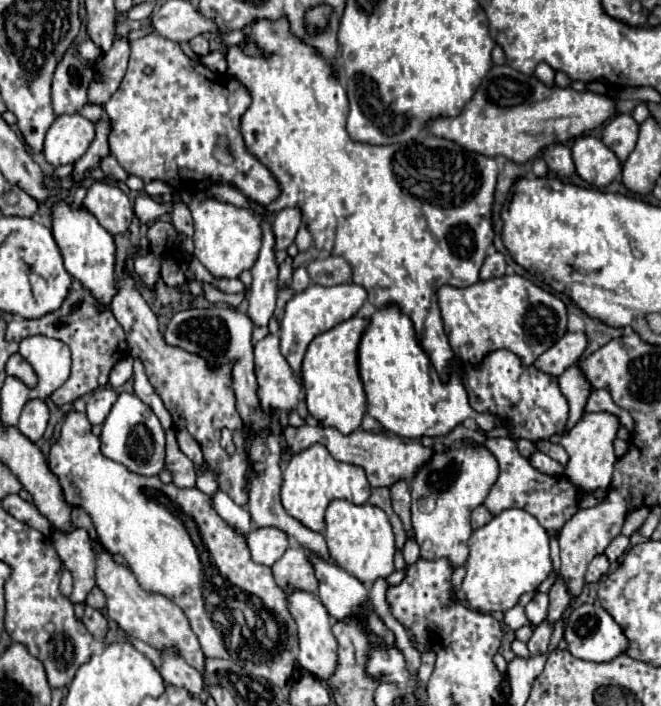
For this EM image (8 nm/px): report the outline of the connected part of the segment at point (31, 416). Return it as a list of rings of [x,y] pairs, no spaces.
[[[31,400],[31,402],[25,402],[23,406],[23,412],[21,412],[21,418],[17,422],[17,428],[33,442],[37,442],[45,428],[47,428],[47,422],[49,422],[49,406],[45,400]]]

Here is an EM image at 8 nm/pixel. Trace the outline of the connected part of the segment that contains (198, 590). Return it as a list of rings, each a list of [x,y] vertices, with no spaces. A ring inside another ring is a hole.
[[[69,412],[69,416],[65,418],[65,422],[63,422],[63,428],[61,428],[61,436],[59,436],[59,440],[51,446],[51,452],[49,452],[49,466],[51,466],[51,470],[53,470],[53,474],[59,478],[59,484],[61,484],[61,488],[63,488],[63,494],[65,494],[65,500],[71,504],[71,506],[81,506],[89,516],[91,516],[91,522],[93,522],[93,526],[95,526],[95,530],[97,530],[97,534],[99,534],[99,540],[101,540],[101,544],[111,552],[111,554],[121,554],[123,558],[125,558],[125,562],[127,562],[127,566],[133,570],[133,574],[137,576],[137,580],[139,580],[139,584],[147,590],[147,592],[153,592],[153,594],[161,594],[161,596],[165,596],[165,598],[169,598],[171,602],[175,602],[183,612],[185,612],[185,616],[189,618],[189,622],[191,622],[191,628],[193,628],[193,632],[197,634],[197,638],[199,638],[199,644],[201,644],[201,648],[203,648],[203,652],[205,652],[205,656],[207,658],[225,658],[225,660],[233,660],[233,662],[239,662],[239,666],[243,666],[243,670],[247,670],[247,674],[251,674],[251,676],[261,676],[261,678],[267,678],[269,682],[275,682],[275,686],[279,686],[279,688],[283,688],[283,686],[291,686],[291,684],[295,684],[295,680],[299,678],[299,664],[297,664],[297,654],[299,654],[299,638],[297,638],[297,630],[295,630],[295,620],[291,618],[291,614],[287,614],[287,594],[275,584],[275,580],[271,578],[271,568],[269,566],[261,566],[261,564],[257,564],[257,562],[253,562],[251,560],[251,556],[249,556],[249,548],[247,548],[247,542],[245,542],[245,536],[241,536],[241,534],[237,534],[225,520],[221,520],[221,516],[213,510],[213,506],[211,506],[211,496],[207,496],[207,494],[203,494],[201,490],[197,490],[197,488],[177,488],[175,484],[163,484],[161,480],[159,480],[159,476],[139,476],[139,474],[133,474],[133,472],[129,472],[123,464],[117,464],[117,462],[113,462],[113,460],[109,460],[109,458],[105,458],[103,454],[101,454],[101,450],[99,450],[99,446],[101,446],[101,440],[99,440],[99,436],[93,436],[91,434],[91,424],[89,424],[89,420],[87,420],[87,416],[85,414],[81,414],[81,412]],[[251,624],[255,624],[255,640],[251,638],[251,640],[247,640],[247,638],[237,638],[235,634],[237,632],[247,632],[247,626],[251,626]]]

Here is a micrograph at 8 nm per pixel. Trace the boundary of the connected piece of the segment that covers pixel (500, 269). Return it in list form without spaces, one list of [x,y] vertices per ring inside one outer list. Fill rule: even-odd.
[[[501,252],[489,254],[483,262],[483,266],[481,266],[479,278],[489,280],[489,278],[495,278],[495,276],[503,276],[503,274],[505,274],[505,256]]]

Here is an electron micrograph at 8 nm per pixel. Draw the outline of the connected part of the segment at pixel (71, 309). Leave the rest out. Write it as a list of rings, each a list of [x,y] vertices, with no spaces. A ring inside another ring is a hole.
[[[83,288],[71,290],[67,294],[65,302],[61,304],[61,308],[51,312],[51,314],[45,314],[43,318],[25,320],[21,316],[13,316],[13,320],[7,324],[5,338],[21,342],[23,338],[35,336],[35,334],[43,334],[43,336],[57,338],[57,340],[65,342],[73,354],[73,368],[71,368],[69,380],[51,394],[51,400],[57,406],[63,406],[67,402],[75,402],[77,398],[91,394],[97,388],[107,386],[109,372],[115,366],[115,362],[123,356],[123,348],[125,348],[125,356],[127,356],[127,344],[125,344],[123,328],[119,326],[115,316],[109,314],[107,308],[101,308],[97,304],[97,300]]]

